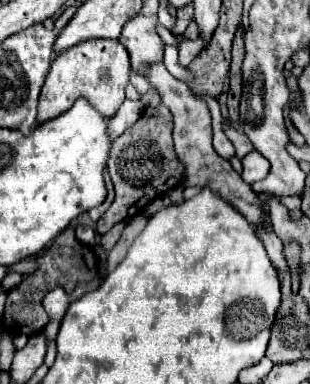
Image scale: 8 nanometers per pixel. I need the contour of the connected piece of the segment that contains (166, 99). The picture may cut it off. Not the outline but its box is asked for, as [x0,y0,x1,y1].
[149,65,263,225]

